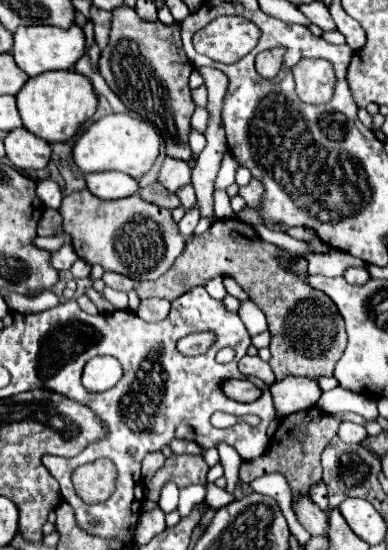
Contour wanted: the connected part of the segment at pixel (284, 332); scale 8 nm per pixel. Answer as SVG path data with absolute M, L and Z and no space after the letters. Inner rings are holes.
M218 219L204 235L188 239L184 253L176 259L172 269L158 281L142 281L136 291L140 299L162 297L174 301L180 297L180 293L206 285L206 281L216 275L234 277L248 297L264 311L272 337L270 365L276 379L284 379L288 375L318 379L334 373L334 365L346 349L344 319L340 317L334 301L328 295L308 287L300 275L294 275L292 269L280 269L276 263L276 245L230 231L228 219Z

